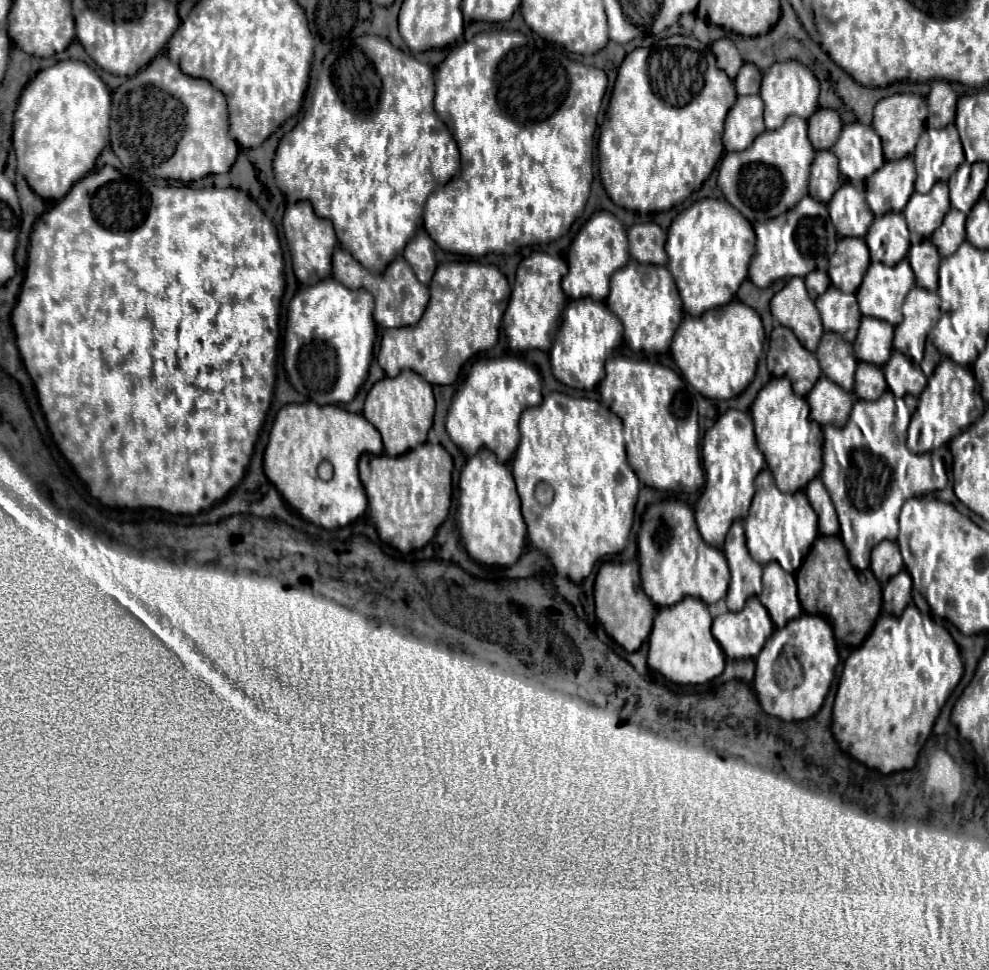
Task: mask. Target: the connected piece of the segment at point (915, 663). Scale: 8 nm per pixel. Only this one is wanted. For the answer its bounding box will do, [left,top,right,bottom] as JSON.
[832,603,964,773]

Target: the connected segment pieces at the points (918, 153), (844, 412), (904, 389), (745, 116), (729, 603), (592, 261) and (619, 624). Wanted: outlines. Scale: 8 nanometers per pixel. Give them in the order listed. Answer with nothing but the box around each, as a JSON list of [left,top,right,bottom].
[[914,123,964,193],[806,375,854,425],[882,351,926,397],[724,95,764,149],[724,519,762,611],[562,211,628,301],[594,561,656,651]]

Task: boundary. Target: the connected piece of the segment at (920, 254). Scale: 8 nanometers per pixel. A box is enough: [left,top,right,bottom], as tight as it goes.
[908,241,940,291]

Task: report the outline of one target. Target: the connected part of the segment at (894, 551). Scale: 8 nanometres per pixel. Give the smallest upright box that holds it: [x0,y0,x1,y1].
[870,541,904,585]

